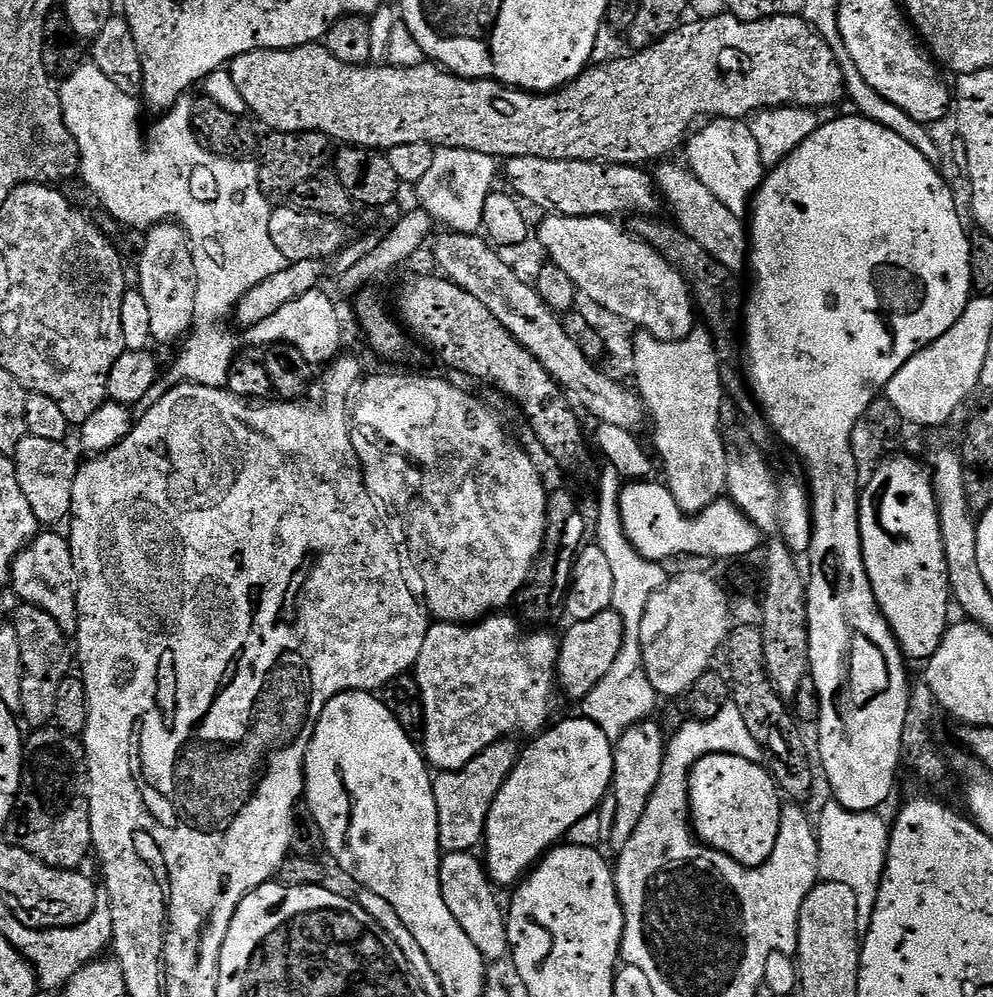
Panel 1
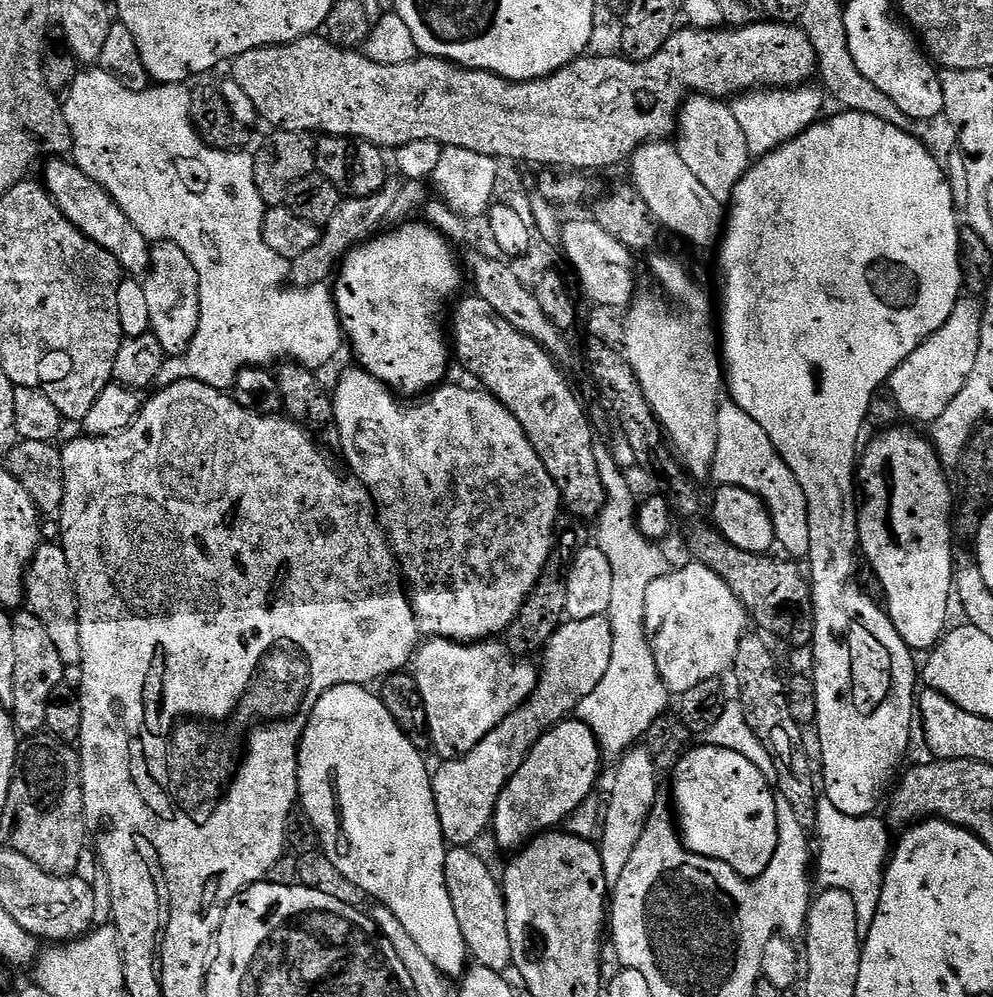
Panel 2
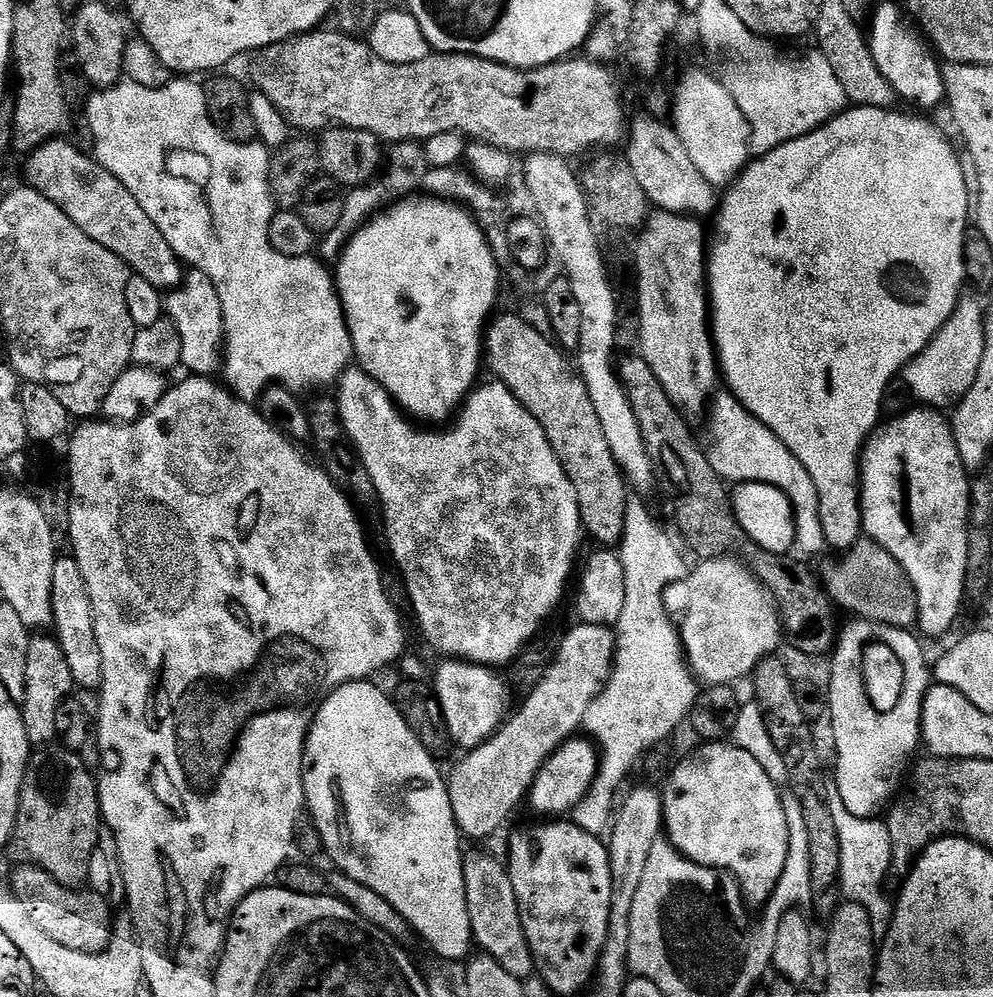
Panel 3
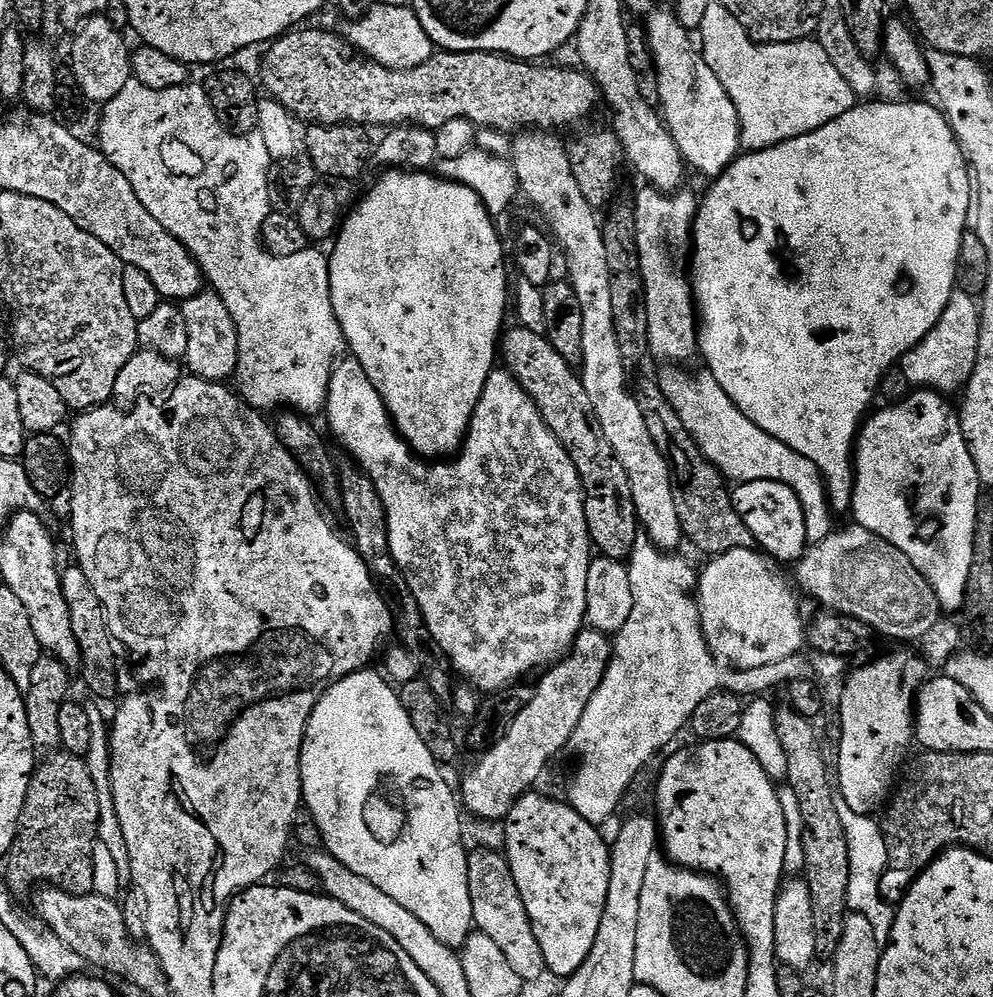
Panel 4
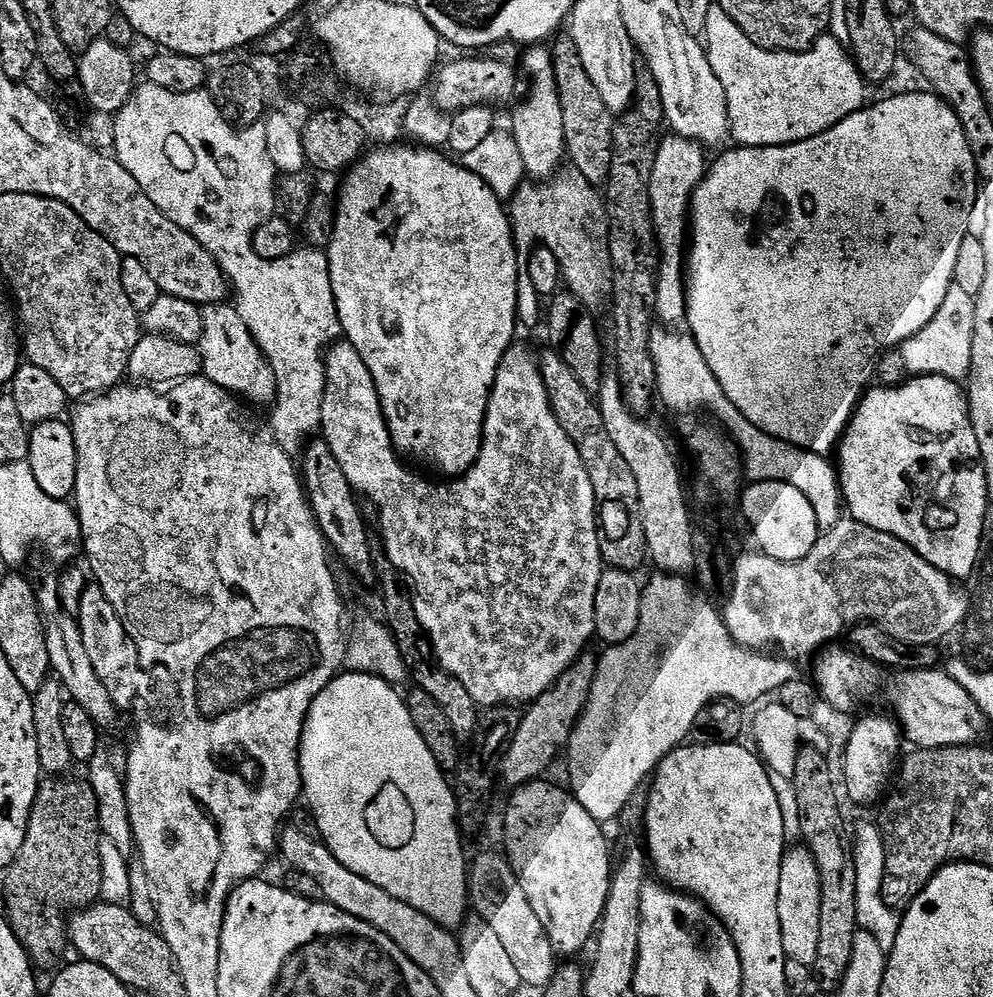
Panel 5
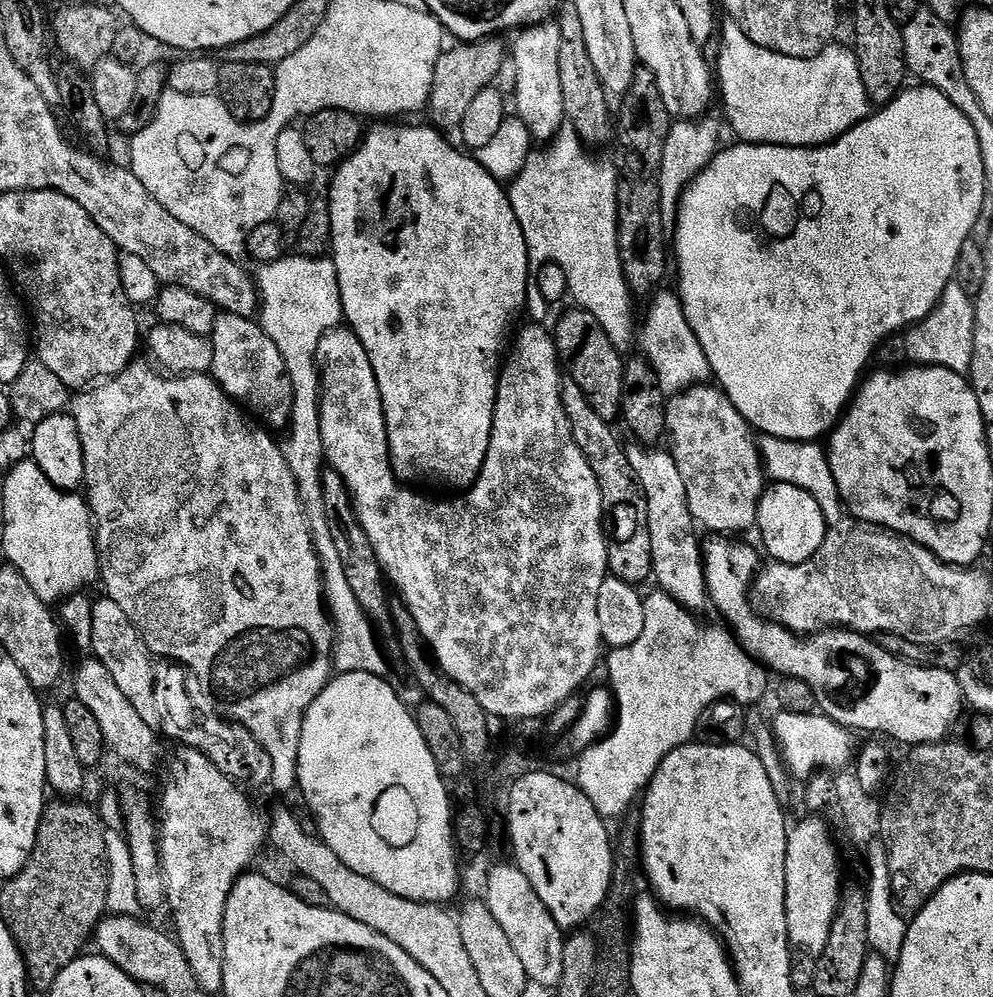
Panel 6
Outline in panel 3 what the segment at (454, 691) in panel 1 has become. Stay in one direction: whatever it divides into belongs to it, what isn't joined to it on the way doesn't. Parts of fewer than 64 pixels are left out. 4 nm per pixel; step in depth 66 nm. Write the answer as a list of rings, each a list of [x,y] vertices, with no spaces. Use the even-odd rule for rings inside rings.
[[[459,658],[443,662],[436,672],[434,691],[448,727],[448,739],[455,747],[457,744],[463,750],[471,750],[483,744],[505,719],[509,711],[508,684],[499,676],[499,671],[485,665],[469,664]]]

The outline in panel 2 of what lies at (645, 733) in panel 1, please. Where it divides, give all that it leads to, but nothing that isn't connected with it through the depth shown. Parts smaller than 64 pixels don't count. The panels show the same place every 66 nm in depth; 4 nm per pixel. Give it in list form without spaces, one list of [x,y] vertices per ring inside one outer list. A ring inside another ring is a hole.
[[[636,746],[619,757],[620,769],[616,772],[616,781],[612,784],[612,801],[606,804],[602,816],[602,839],[598,847],[604,869],[609,877],[623,877],[634,850],[654,815],[652,807],[656,804],[656,795],[660,792],[660,776],[656,773],[657,757],[644,746]]]

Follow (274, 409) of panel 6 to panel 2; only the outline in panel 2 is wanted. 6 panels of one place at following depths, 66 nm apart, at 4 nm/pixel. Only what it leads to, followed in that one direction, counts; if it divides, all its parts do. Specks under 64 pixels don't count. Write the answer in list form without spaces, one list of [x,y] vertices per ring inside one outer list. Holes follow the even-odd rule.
[[[175,242],[157,243],[152,261],[151,272],[147,277],[149,280],[146,280],[152,314],[151,331],[164,344],[167,353],[180,354],[187,349],[200,329],[200,275],[194,262],[190,262],[190,258]]]

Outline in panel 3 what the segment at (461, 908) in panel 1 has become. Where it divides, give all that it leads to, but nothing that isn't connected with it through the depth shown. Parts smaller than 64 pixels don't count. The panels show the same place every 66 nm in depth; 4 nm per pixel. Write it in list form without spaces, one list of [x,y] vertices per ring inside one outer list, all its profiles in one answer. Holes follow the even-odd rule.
[[[468,852],[464,857],[464,885],[466,906],[470,910],[472,939],[485,953],[493,956],[511,976],[525,978],[533,975],[532,951],[526,942],[514,886],[508,877],[507,867],[484,852]]]

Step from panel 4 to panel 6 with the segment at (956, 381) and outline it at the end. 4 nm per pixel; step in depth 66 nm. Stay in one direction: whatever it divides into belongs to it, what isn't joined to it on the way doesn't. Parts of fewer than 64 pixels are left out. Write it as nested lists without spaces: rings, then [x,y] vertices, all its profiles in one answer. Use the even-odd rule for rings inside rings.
[[[955,282],[949,284],[932,313],[907,329],[904,341],[909,361],[916,366],[945,368],[964,374],[971,369],[974,354],[974,330],[976,329],[976,306],[973,297],[966,294]]]

